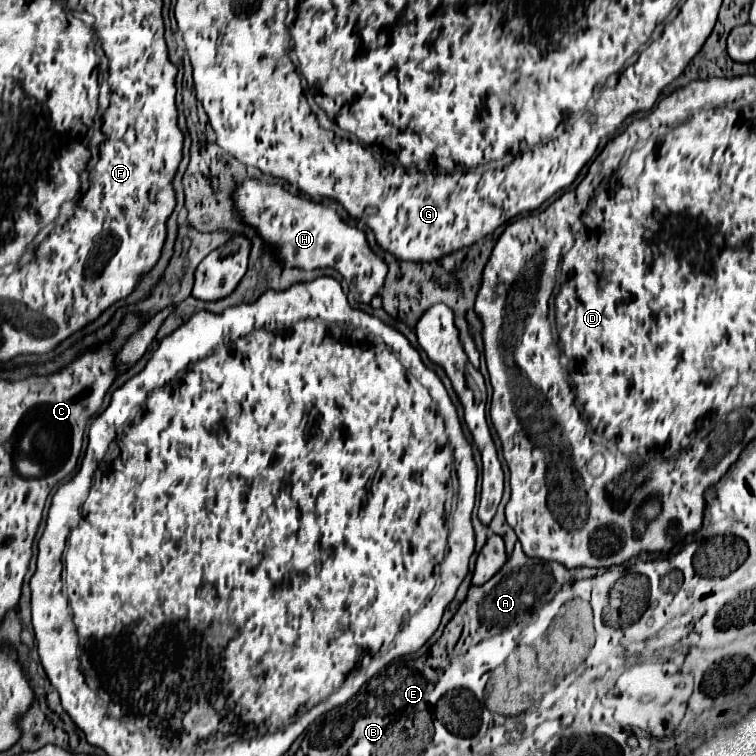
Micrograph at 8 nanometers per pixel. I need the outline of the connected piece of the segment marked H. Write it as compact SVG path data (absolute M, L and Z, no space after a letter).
M247 180L235 190L235 206L243 220L257 228L265 244L277 246L279 258L285 266L299 266L303 270L325 266L335 268L347 280L349 292L357 302L371 302L373 308L381 306L381 296L375 294L383 286L387 264L373 254L365 234L355 226L345 224L335 210L303 196L295 196L281 186L263 184L257 180Z

